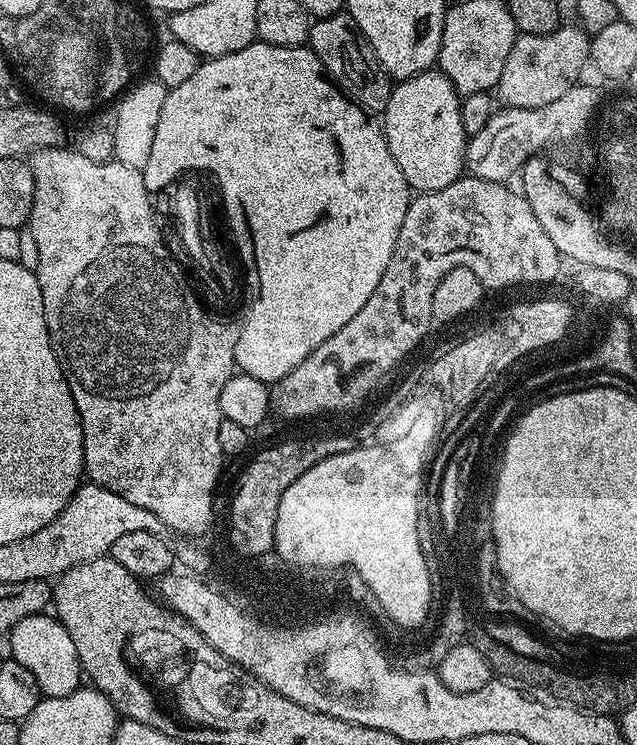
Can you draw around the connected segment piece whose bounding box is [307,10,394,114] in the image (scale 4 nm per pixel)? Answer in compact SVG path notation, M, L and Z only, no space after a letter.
M341 10L333 16L319 17L309 27L307 47L311 48L312 53L322 62L328 79L348 99L353 100L369 114L383 113L385 106L390 102L394 81L380 65L370 42L347 11Z

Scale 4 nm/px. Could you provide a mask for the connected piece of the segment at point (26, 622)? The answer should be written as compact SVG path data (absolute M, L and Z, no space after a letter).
M41 614L22 618L22 622L13 626L10 633L11 640L11 659L26 666L26 670L34 674L34 682L38 682L44 696L65 697L81 685L84 675L78 650L75 649L70 634L66 632L66 628L60 624L55 615Z

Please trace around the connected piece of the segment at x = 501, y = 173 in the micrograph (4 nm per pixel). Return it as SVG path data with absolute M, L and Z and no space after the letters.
M584 83L572 84L566 94L561 94L555 102L546 102L546 106L504 106L493 111L486 126L470 136L468 149L464 152L467 175L490 182L511 181L511 176L513 175L513 179L531 156L543 153L548 148L552 132L568 131L570 134L578 134L584 128L583 120L588 120L589 111L602 104L599 90Z

